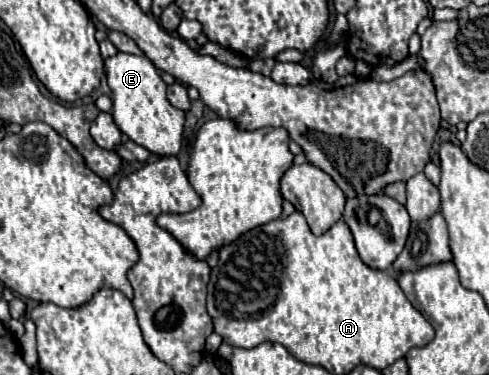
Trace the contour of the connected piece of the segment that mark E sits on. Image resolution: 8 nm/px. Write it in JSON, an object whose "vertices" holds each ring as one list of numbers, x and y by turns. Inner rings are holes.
{"vertices":[[122,54,104,58,108,86,112,90,112,116,118,128,136,144,142,144,152,154,178,154,182,144,184,112,178,112,166,100,166,82,146,56]]}

